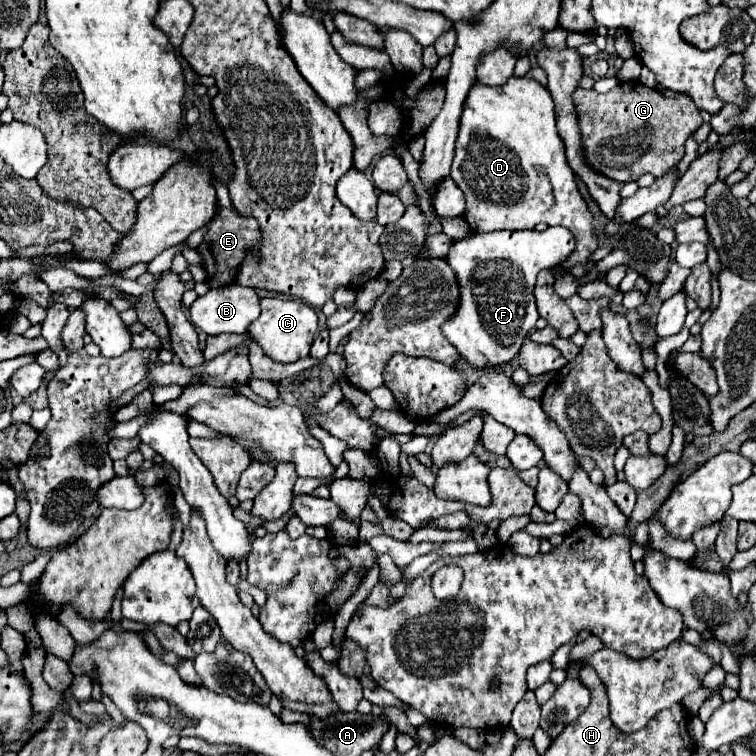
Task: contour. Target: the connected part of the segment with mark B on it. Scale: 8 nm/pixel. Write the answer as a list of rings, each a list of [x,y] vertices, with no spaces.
[[[238,283],[228,285],[228,287],[220,287],[220,289],[210,289],[206,295],[198,297],[194,301],[194,305],[190,307],[190,319],[192,323],[202,329],[206,335],[222,335],[222,333],[246,333],[248,325],[260,317],[260,297],[256,295],[254,289],[242,287]]]

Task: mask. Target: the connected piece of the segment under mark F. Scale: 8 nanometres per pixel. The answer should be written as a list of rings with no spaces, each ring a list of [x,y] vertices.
[[[566,227],[546,231],[492,231],[454,241],[444,257],[460,283],[460,305],[452,319],[442,325],[448,341],[470,363],[472,369],[490,369],[510,363],[530,329],[538,321],[534,303],[534,283],[538,271],[558,267],[576,249],[576,239]]]

